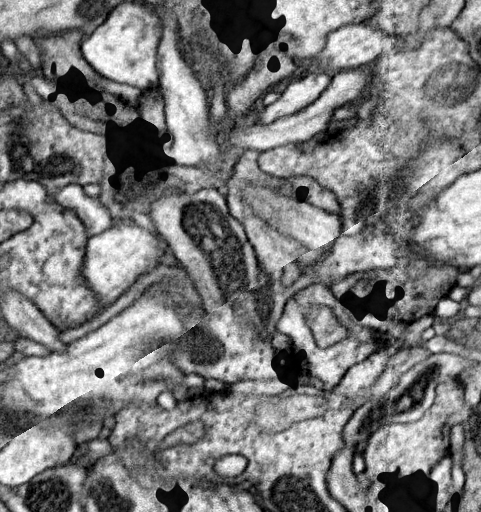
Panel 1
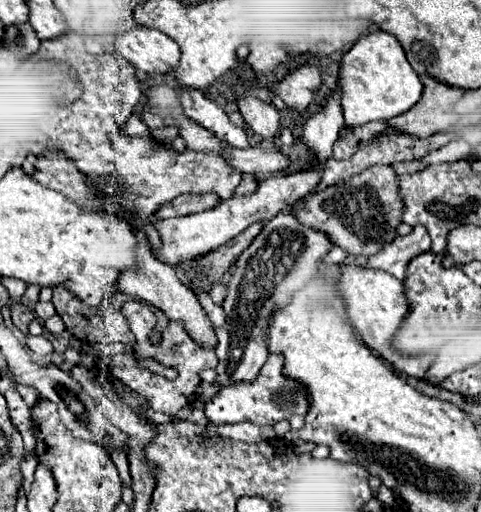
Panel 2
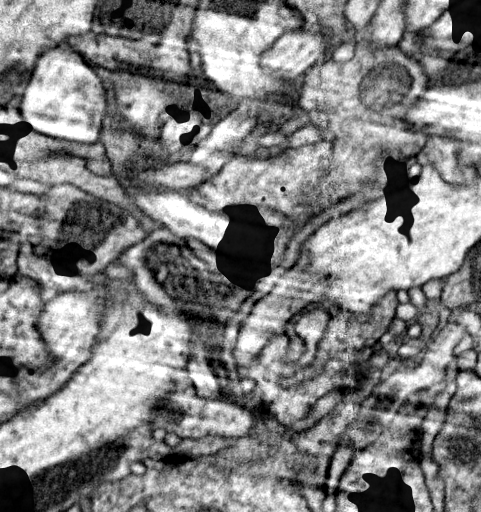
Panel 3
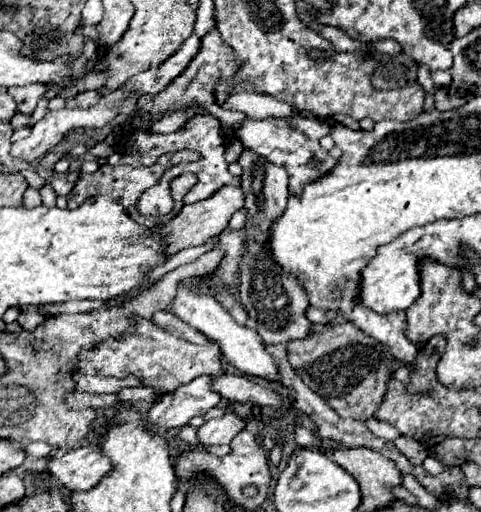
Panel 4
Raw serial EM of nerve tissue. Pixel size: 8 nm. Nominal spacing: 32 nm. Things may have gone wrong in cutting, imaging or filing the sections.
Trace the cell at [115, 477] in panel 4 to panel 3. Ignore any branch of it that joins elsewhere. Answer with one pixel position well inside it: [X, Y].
[234, 23]

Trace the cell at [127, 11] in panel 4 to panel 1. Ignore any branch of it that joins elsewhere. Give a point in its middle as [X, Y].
[441, 475]

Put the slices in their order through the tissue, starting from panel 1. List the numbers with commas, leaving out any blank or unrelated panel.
1, 2, 3, 4

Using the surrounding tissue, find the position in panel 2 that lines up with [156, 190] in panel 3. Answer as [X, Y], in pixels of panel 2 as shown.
[288, 176]

